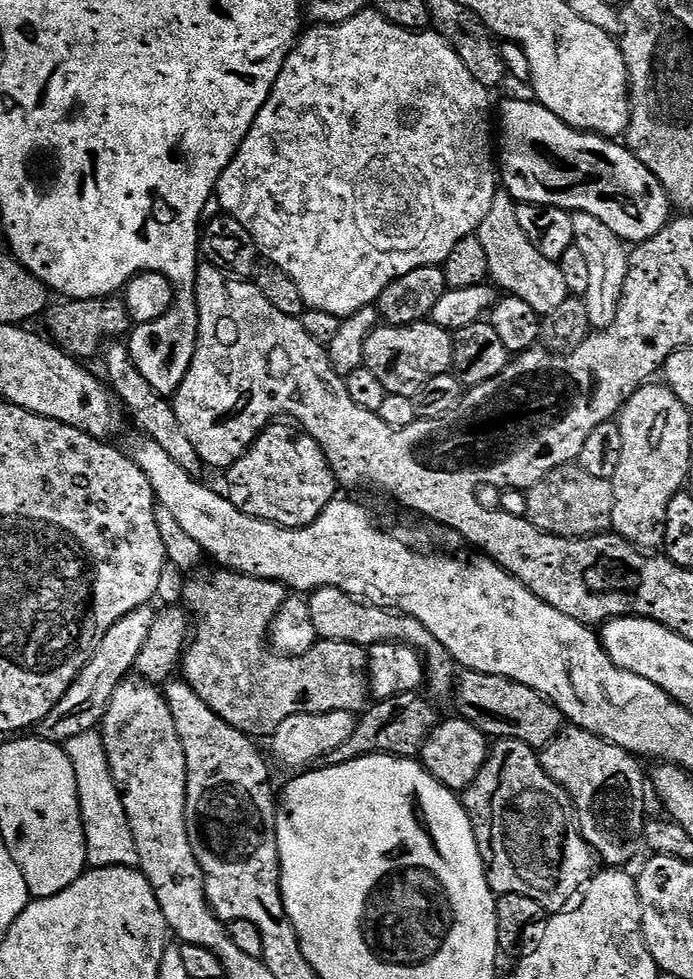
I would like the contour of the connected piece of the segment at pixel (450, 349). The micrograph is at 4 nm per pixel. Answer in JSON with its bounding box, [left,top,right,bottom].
[366,322,456,398]

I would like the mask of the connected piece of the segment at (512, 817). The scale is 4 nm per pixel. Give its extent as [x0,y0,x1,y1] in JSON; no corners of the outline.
[462,739,598,914]

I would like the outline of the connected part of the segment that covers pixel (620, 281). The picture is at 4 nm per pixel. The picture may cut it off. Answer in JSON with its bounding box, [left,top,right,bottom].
[572,212,630,330]

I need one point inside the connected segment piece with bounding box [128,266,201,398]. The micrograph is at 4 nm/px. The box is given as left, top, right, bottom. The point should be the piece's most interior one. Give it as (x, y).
(163, 350)

